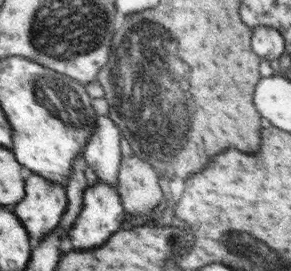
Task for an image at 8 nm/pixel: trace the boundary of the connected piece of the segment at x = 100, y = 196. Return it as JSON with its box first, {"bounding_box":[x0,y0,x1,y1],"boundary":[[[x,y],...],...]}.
{"bounding_box":[71,180,128,248],"boundary":[[[97,180],[83,195],[84,205],[71,230],[75,248],[103,246],[123,224],[128,212],[117,186]]]}

